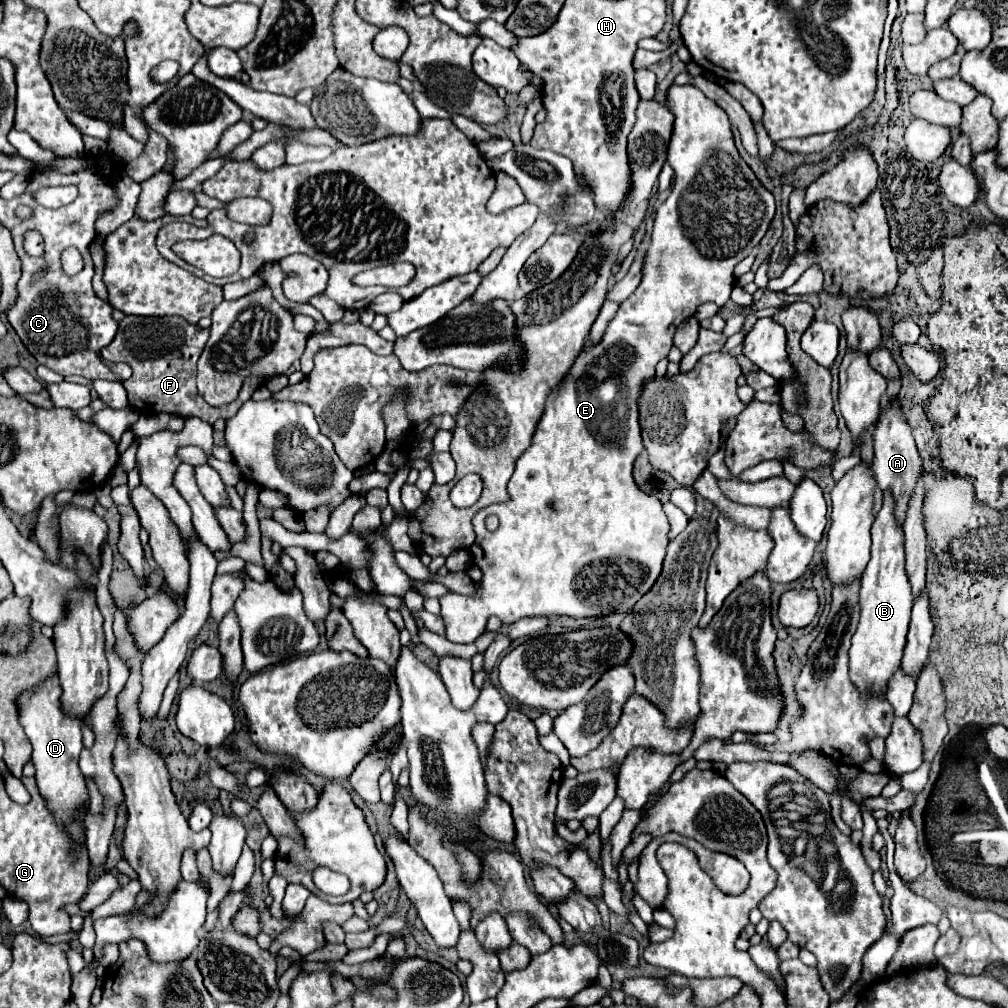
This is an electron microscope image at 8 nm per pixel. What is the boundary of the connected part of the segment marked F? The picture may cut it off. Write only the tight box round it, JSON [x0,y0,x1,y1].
[102,316,260,424]

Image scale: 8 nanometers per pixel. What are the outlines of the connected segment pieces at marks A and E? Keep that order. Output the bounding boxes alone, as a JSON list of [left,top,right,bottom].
[[872,404,922,526],[440,84,774,642]]

